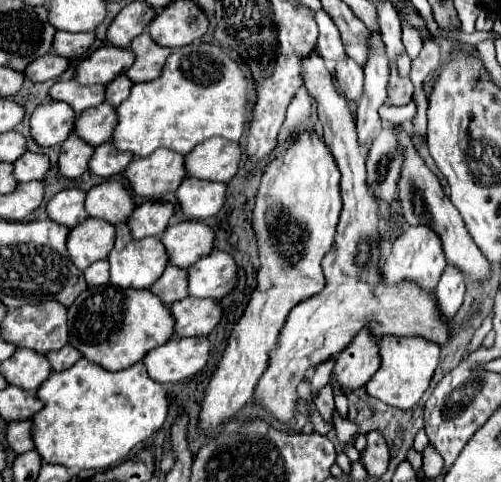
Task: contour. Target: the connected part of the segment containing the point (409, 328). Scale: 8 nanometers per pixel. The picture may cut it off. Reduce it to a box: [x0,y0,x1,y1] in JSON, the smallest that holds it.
[255,54,453,422]

